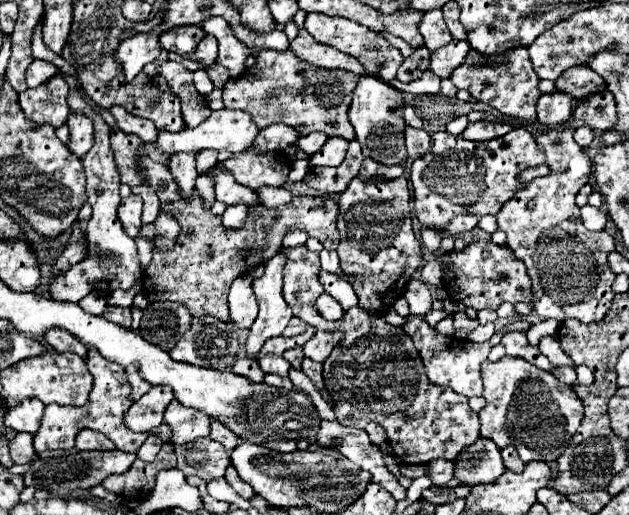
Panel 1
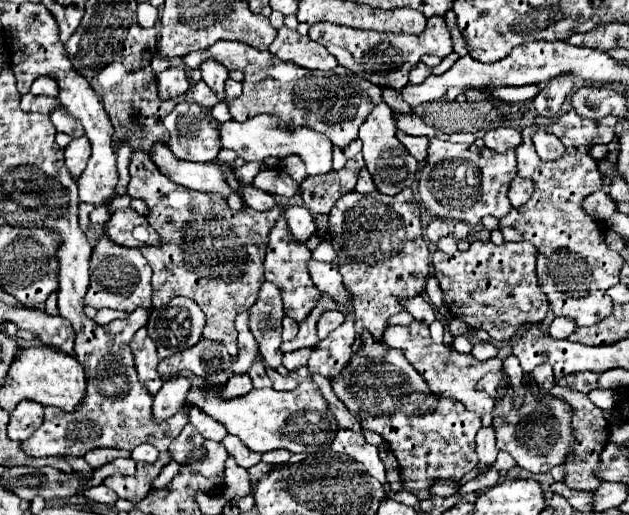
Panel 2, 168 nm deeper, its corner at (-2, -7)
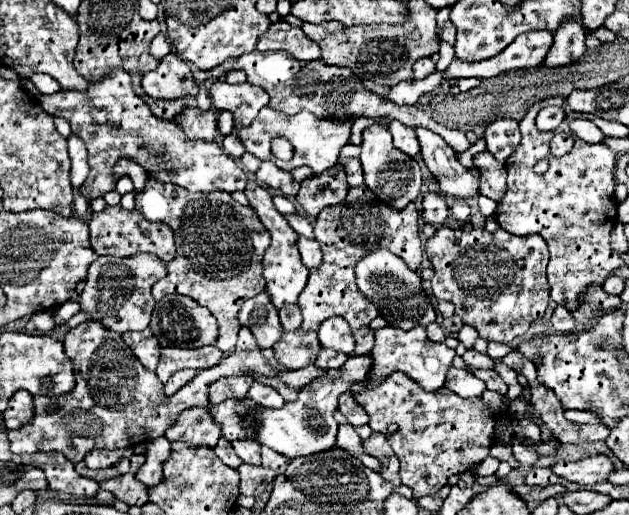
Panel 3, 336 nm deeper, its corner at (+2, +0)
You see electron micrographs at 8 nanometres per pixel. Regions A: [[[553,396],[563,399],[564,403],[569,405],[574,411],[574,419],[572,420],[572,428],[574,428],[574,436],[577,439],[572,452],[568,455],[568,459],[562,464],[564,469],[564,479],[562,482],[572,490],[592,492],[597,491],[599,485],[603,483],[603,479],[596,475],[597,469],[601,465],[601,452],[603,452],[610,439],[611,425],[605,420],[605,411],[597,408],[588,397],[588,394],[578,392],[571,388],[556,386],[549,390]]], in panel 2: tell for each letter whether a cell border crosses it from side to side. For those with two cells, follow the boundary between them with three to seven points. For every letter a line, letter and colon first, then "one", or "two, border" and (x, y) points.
A: one

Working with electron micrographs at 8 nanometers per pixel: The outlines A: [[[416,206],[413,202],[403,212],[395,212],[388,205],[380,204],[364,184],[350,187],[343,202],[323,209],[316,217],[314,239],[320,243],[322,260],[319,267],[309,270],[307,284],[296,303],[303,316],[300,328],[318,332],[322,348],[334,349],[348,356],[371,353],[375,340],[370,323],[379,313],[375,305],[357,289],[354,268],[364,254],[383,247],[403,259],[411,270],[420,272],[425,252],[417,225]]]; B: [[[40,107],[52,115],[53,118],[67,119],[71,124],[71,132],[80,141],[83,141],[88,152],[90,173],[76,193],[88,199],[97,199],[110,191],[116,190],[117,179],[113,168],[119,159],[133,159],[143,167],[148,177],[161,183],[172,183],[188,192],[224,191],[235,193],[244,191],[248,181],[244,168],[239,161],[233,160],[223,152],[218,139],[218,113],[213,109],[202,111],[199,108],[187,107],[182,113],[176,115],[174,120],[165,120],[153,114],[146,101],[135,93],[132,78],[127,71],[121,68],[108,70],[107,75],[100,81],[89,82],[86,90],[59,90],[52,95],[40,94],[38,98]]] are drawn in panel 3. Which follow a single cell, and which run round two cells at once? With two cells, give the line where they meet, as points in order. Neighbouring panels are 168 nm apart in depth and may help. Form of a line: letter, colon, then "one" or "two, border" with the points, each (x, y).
A: two, border (318, 331), (327, 318), (340, 316), (353, 334), (354, 354)
B: two, border (174, 120), (178, 122), (185, 134), (192, 139), (216, 140)

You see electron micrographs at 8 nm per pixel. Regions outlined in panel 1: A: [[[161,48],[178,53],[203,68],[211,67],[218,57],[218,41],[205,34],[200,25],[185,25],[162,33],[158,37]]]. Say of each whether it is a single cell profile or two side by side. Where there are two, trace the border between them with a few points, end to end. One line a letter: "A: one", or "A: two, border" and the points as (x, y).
A: two, border (206, 34), (198, 42), (194, 51), (187, 57)

